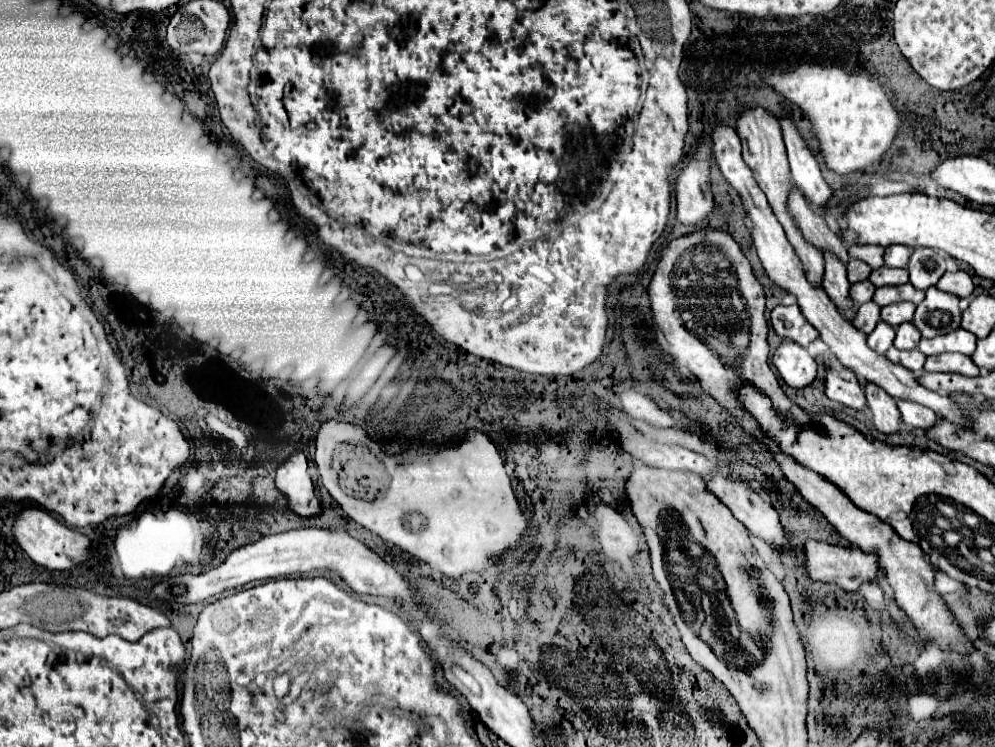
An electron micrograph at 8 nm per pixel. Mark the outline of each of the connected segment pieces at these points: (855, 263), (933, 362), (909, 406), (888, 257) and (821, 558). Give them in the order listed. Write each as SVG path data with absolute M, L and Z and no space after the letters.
M851 257L851 259L849 259L849 263L847 263L847 277L849 277L849 281L851 281L851 283L861 281L861 279L867 279L871 271L873 271L873 269L871 269L867 263L863 263L861 259Z
M931 355L925 361L925 371L931 373L961 373L975 377L979 375L979 367L975 367L973 359L967 355Z
M895 399L899 411L901 411L901 419L907 423L907 425L913 425L913 427L919 427L919 429L925 429L925 427L931 427L937 419L937 415L927 409L927 407L921 407L919 403L911 403L907 399Z
M891 245L885 249L885 265L887 267L907 267L907 259L911 257L911 249L903 245Z
M809 539L803 547L805 551L805 571L811 581L825 581L825 583L837 583L845 591L857 591L861 583L875 581L881 573L877 567L877 557L871 553L863 553L857 547L841 547L841 545L829 545L823 541Z

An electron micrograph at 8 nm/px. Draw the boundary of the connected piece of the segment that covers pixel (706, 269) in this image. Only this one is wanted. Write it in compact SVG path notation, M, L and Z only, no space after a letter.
M705 227L673 239L661 251L661 257L657 261L657 269L653 273L647 293L651 299L653 317L665 335L667 353L675 359L679 367L689 369L699 379L701 389L705 393L711 393L719 401L719 405L723 405L729 411L741 409L741 405L735 401L733 389L739 387L741 383L753 383L755 387L759 387L771 397L777 409L781 409L783 413L789 413L791 401L783 393L777 377L773 375L767 363L769 325L765 319L763 287L753 275L747 257L741 253L739 245L729 233L715 227Z

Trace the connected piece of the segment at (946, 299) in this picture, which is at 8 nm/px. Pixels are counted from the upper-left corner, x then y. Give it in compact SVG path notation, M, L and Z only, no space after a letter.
M929 287L925 299L917 305L913 323L921 331L923 337L935 337L949 333L959 327L961 309L959 297L939 291L937 287Z

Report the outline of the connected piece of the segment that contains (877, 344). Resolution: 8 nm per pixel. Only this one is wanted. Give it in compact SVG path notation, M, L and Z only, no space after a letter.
M879 321L875 331L869 333L867 337L867 343L873 351L877 351L879 355L885 355L885 351L893 345L893 339L895 339L895 329L889 325L889 323L883 323Z

